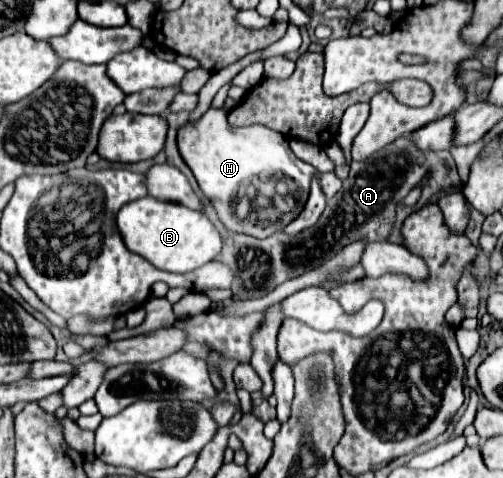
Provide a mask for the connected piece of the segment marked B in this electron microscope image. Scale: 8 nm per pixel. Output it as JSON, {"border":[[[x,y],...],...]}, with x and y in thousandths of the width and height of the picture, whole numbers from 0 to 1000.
{"border":[[[302,410],[254,423],[231,456],[235,481],[243,490],[247,510],[290,540],[302,556],[330,569],[382,569],[414,548],[421,548],[441,523],[437,485],[421,473],[421,464],[402,444],[374,439],[350,423],[310,418]]]}

